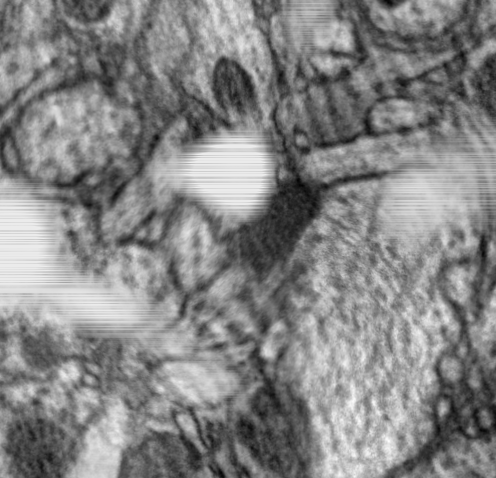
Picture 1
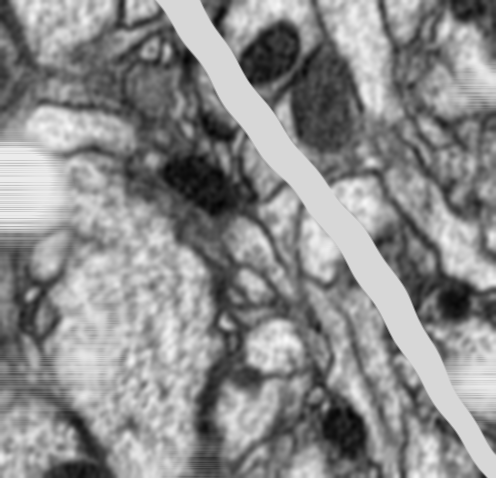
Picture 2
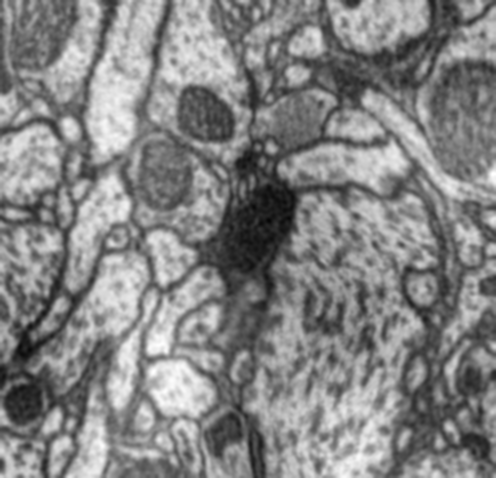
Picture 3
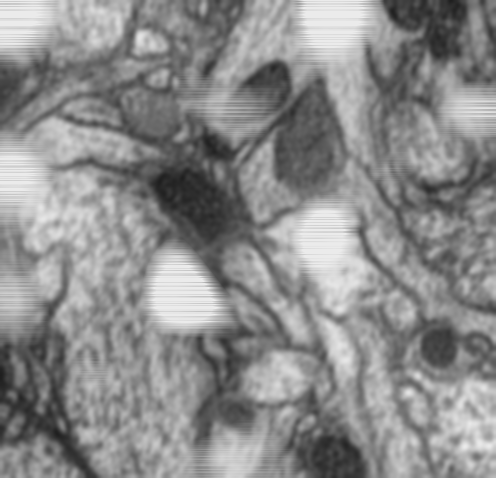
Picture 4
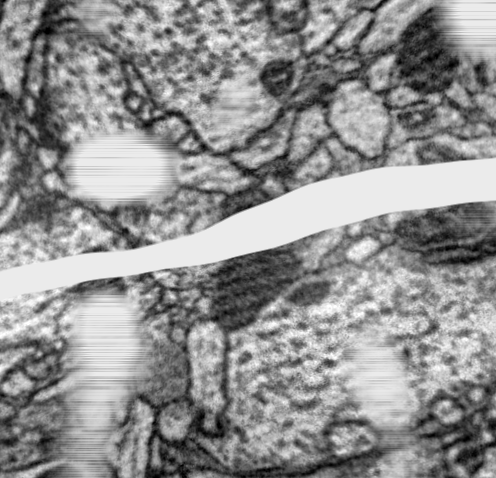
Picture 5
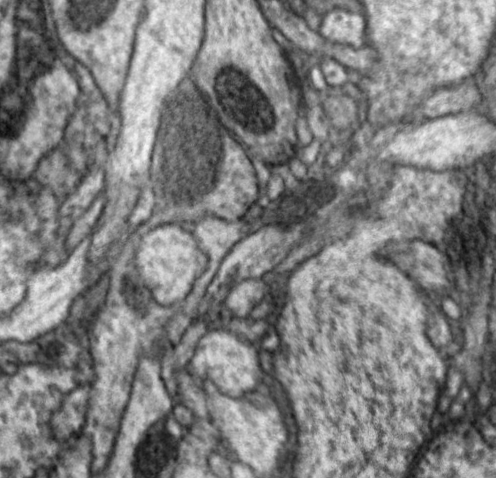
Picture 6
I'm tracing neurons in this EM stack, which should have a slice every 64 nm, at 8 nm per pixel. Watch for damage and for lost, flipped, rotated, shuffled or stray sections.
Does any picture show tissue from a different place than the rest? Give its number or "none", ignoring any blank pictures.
none

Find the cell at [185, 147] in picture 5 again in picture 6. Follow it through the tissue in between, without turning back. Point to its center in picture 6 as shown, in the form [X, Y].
[145, 204]

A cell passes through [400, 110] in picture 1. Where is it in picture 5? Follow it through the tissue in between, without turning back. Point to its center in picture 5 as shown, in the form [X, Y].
[175, 422]

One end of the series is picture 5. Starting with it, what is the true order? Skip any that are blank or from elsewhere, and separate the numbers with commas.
5, 1, 3, 4, 2, 6

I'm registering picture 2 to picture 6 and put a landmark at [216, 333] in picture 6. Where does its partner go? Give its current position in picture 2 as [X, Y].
[277, 318]

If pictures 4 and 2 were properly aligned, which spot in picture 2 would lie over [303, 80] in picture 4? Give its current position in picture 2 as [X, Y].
[312, 42]

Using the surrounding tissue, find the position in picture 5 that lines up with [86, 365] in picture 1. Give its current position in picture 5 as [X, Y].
[313, 53]

